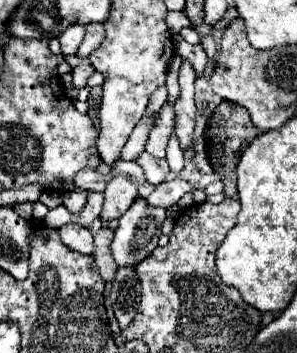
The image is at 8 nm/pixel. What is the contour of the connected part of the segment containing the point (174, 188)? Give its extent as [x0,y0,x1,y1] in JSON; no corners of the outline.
[148,178,206,208]

